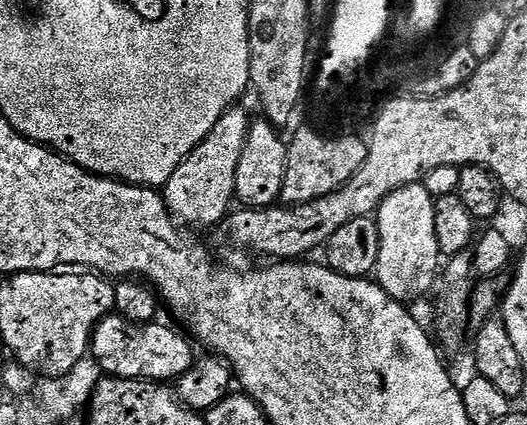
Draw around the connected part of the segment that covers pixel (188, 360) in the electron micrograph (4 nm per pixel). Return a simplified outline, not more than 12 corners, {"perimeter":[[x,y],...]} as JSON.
{"perimeter":[[110,314],[91,356],[113,378],[180,381],[193,348],[161,323]]}

